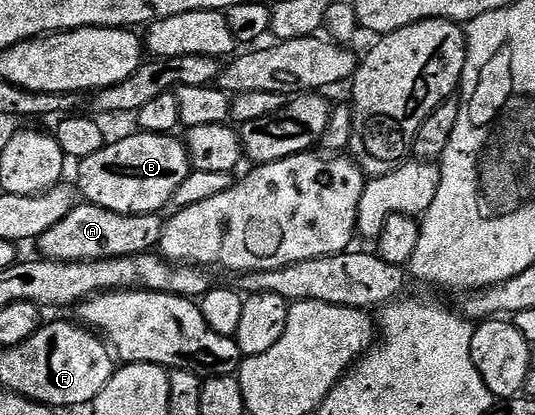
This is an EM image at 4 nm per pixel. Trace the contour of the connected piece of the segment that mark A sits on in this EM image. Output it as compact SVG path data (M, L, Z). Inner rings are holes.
M88 204L74 205L73 211L55 228L51 228L39 239L42 259L50 262L94 262L104 258L130 258L136 254L156 251L161 245L161 234L165 222L160 213L120 214L107 208Z

